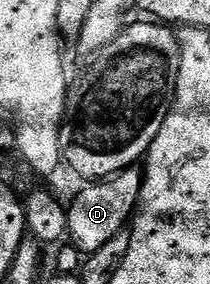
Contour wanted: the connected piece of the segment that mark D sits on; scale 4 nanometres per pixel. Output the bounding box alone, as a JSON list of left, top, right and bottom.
[68,168,143,256]

